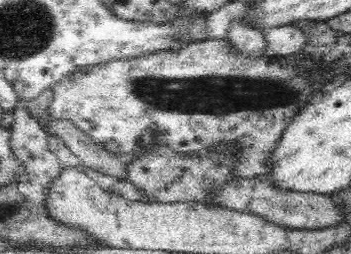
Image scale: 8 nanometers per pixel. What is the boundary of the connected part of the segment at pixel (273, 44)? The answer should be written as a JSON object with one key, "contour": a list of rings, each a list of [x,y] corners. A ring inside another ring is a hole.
{"contour":[[[297,22],[297,28],[294,25],[286,25],[281,27],[274,27],[271,29],[262,29],[258,32],[264,32],[267,40],[266,54],[262,56],[292,56],[298,54],[303,46],[307,43],[307,36],[301,32],[302,23]]]}

